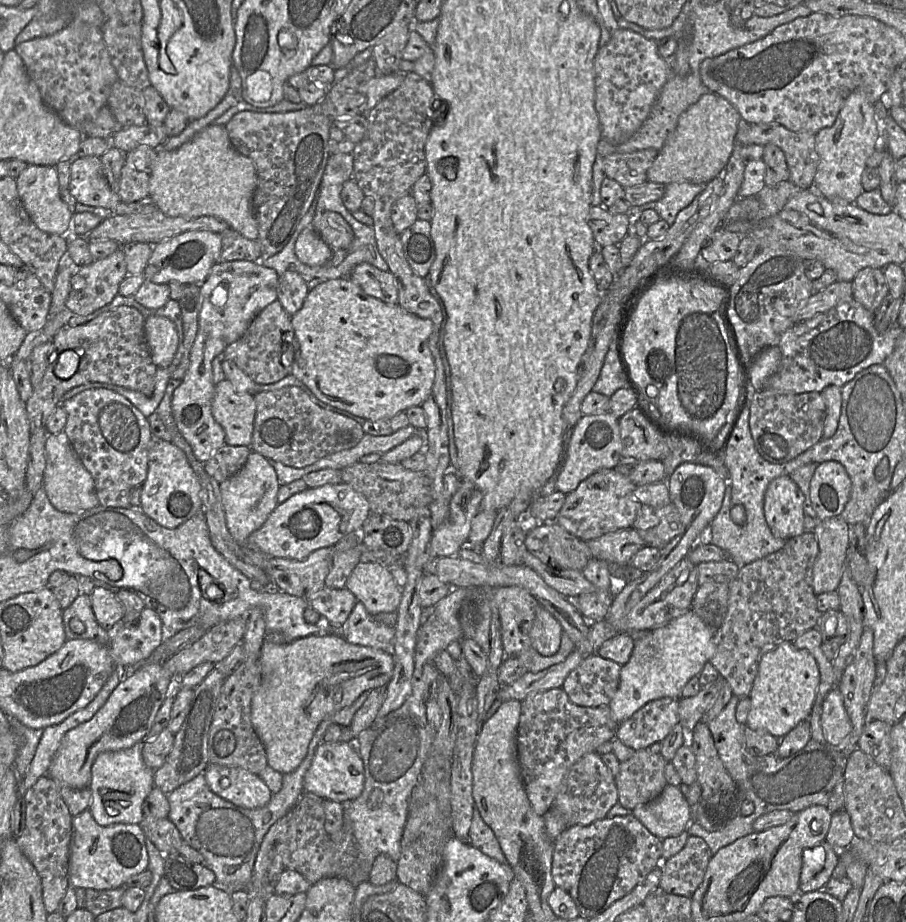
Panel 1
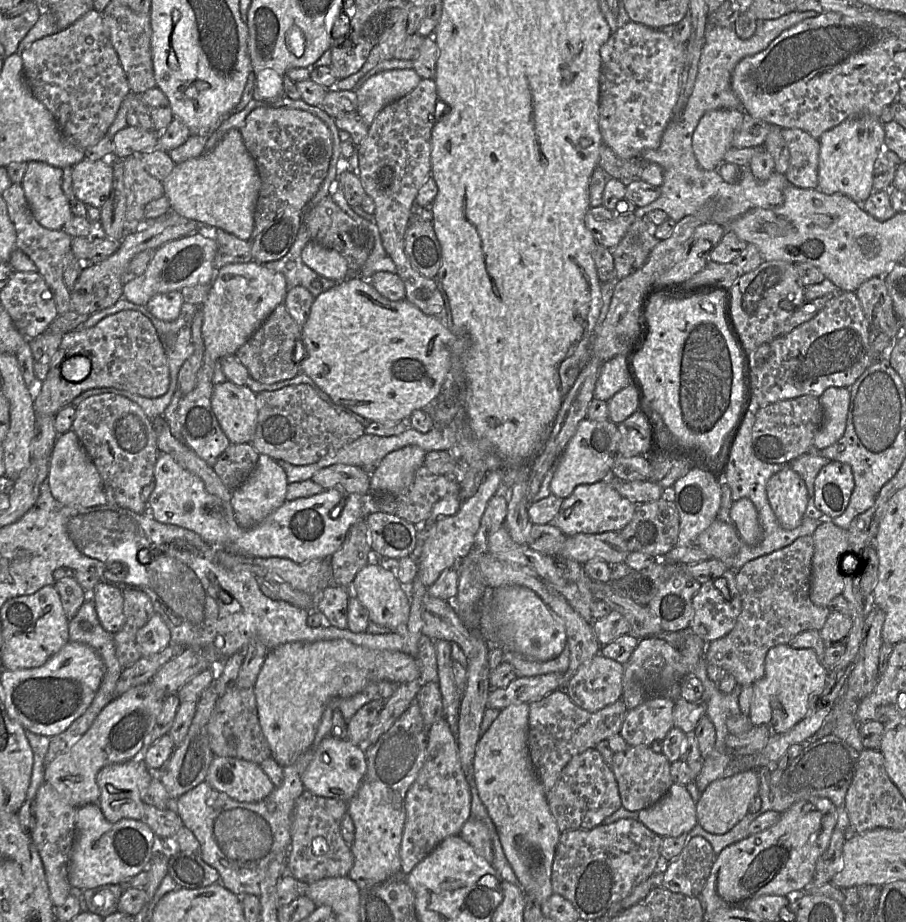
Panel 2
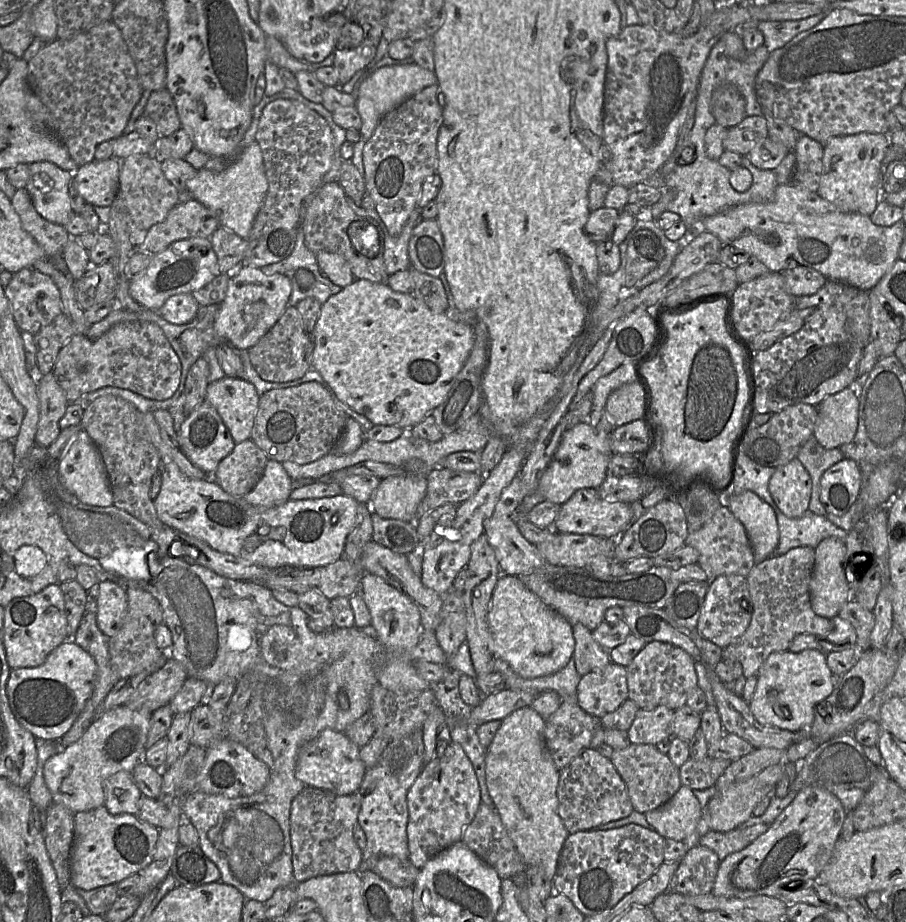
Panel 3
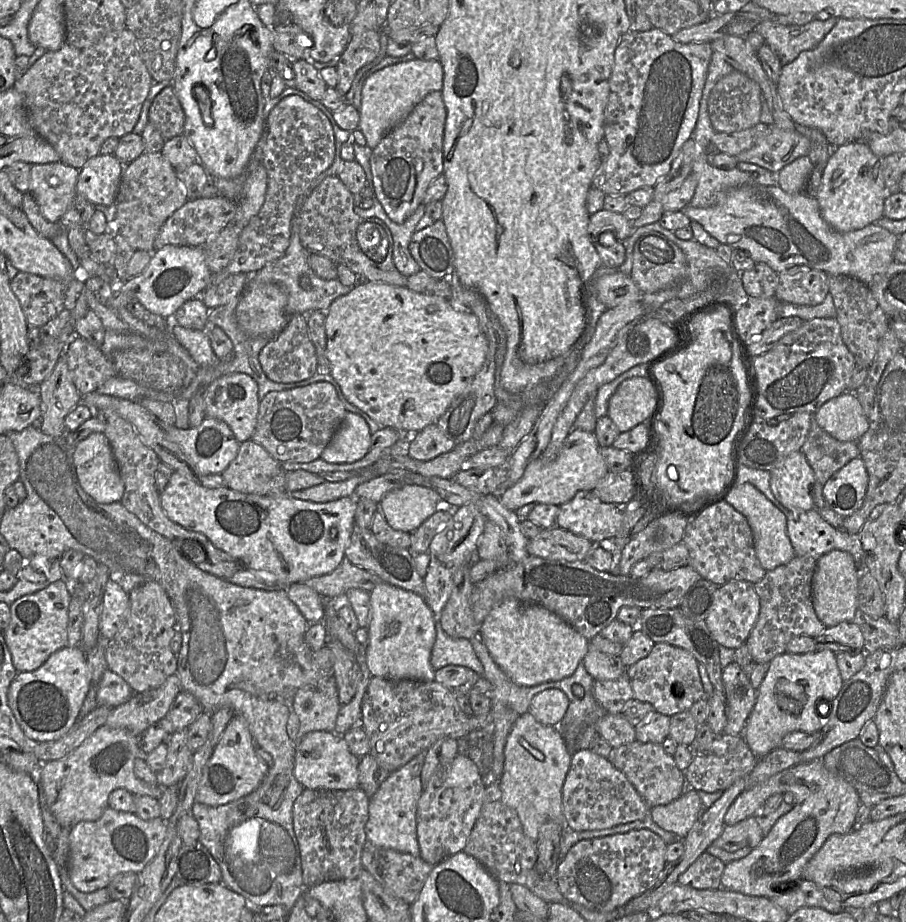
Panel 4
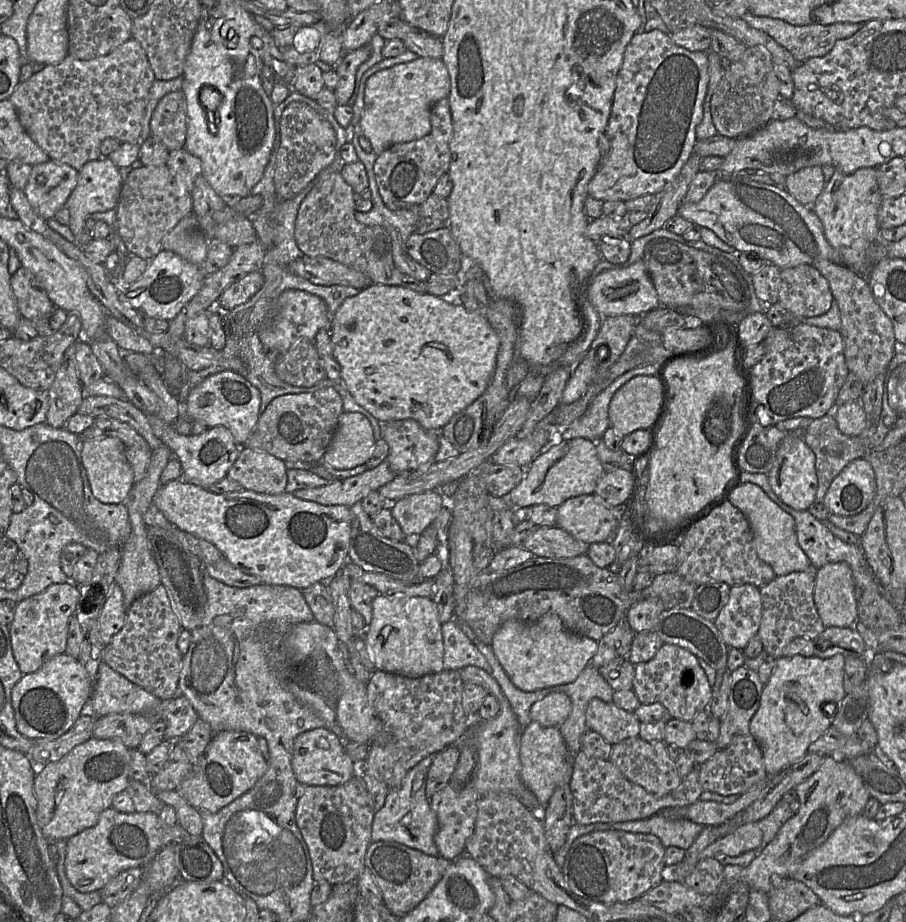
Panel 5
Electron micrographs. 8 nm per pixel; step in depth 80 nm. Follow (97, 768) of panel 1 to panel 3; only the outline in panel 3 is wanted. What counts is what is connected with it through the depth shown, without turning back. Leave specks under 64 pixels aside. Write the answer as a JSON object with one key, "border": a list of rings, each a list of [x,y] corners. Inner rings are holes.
{"border":[[[119,771],[104,781],[104,807],[112,815],[132,814],[138,816],[142,793],[131,772]]]}

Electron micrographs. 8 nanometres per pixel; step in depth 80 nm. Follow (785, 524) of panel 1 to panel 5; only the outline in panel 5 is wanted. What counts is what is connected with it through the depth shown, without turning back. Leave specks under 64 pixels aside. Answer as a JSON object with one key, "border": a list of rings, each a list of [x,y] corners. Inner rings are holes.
{"border":[[[788,434],[784,438],[767,476],[772,491],[791,508],[799,511],[807,510],[815,501],[818,487],[815,454],[805,443],[801,434]]]}

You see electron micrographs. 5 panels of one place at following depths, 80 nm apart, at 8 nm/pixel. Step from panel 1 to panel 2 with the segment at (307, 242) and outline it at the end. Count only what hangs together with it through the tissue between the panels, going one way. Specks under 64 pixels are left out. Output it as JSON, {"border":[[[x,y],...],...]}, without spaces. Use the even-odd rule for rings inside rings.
{"border":[[[310,240],[301,253],[302,261],[319,275],[338,282],[347,280],[347,261],[334,249]]]}

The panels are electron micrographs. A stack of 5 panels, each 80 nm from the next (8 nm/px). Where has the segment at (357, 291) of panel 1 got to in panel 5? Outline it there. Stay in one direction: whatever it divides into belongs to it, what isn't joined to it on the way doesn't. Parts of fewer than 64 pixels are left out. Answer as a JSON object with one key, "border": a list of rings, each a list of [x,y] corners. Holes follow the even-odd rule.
{"border":[[[372,284],[361,289],[358,294],[346,298],[332,314],[329,335],[333,346],[333,355],[341,368],[343,385],[358,405],[380,422],[413,419],[424,428],[431,430],[440,430],[454,414],[465,409],[483,394],[495,372],[500,343],[497,333],[483,314],[468,312],[463,305],[449,304],[439,296],[383,284]]]}

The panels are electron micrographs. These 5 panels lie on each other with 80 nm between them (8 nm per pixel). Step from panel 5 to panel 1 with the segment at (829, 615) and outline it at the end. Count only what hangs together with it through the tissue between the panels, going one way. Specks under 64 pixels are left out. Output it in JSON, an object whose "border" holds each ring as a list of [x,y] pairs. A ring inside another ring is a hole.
{"border":[[[840,516],[818,521],[813,531],[818,555],[812,571],[814,594],[837,592],[849,543],[849,524]]]}

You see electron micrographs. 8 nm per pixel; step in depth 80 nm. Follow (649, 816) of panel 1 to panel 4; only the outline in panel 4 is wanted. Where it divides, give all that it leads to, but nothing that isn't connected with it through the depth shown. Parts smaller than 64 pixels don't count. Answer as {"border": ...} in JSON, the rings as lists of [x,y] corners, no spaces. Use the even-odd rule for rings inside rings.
{"border":[[[687,788],[675,800],[652,807],[650,815],[658,826],[683,839],[703,810],[696,790]]]}

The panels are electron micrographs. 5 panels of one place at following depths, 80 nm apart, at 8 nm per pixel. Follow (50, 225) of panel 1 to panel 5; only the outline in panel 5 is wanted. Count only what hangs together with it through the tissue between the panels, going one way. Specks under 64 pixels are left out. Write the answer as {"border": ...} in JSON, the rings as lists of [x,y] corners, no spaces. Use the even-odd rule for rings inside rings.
{"border":[[[52,160],[32,165],[24,192],[38,215],[49,220],[66,205],[77,185],[78,172],[69,165]]]}

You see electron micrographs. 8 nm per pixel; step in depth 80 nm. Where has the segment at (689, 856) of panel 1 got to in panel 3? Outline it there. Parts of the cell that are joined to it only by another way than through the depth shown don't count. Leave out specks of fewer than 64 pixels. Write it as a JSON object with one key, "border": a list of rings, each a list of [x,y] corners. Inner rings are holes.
{"border":[[[701,844],[688,849],[679,860],[669,883],[669,891],[683,895],[711,892],[719,864],[718,855]]]}

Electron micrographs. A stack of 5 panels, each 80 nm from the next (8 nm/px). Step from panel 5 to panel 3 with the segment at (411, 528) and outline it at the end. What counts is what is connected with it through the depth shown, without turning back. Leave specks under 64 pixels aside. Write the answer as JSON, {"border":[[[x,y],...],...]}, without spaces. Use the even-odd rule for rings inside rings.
{"border":[[[407,473],[382,479],[367,502],[371,512],[383,518],[415,522],[417,508],[426,494],[426,476]]]}

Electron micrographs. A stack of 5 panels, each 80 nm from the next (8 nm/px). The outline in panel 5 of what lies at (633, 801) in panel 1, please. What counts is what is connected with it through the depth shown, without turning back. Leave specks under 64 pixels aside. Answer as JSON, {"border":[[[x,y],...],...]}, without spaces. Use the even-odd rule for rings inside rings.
{"border":[[[639,736],[625,739],[612,745],[609,760],[628,780],[656,796],[663,796],[673,791],[682,779],[663,741],[646,741]]]}

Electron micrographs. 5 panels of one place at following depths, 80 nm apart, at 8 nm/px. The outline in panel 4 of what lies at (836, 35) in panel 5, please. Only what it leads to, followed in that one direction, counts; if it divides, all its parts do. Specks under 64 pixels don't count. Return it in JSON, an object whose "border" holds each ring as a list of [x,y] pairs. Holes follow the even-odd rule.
{"border":[[[816,18],[803,25],[784,25],[764,20],[755,29],[784,64],[801,52],[817,46],[832,30],[839,18]]]}

